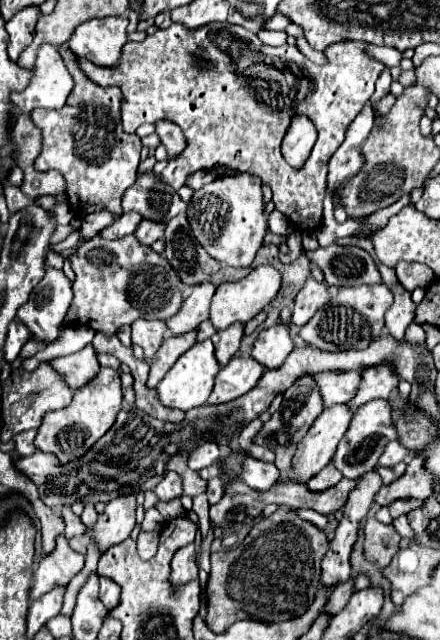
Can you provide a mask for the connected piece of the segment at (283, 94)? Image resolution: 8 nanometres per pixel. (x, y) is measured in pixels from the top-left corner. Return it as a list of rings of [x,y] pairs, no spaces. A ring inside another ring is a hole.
[[[216,23],[204,29],[184,29],[184,25],[170,25],[164,31],[148,35],[140,43],[126,43],[122,47],[122,57],[114,67],[98,67],[88,59],[78,57],[78,65],[90,81],[102,87],[116,85],[122,91],[122,125],[126,133],[134,133],[142,123],[158,123],[162,119],[176,123],[188,141],[188,147],[162,171],[162,181],[172,189],[180,189],[188,175],[200,169],[214,169],[216,165],[226,165],[236,171],[248,171],[258,175],[264,183],[272,187],[272,201],[278,211],[282,211],[294,225],[296,231],[314,231],[322,225],[322,201],[326,193],[326,173],[328,157],[344,141],[344,129],[360,113],[364,103],[374,93],[374,83],[384,69],[380,61],[366,53],[364,41],[336,43],[324,51],[326,63],[316,65],[306,59],[296,47],[268,47],[258,43],[252,31],[238,25]],[[196,57],[202,57],[208,67],[200,67]],[[306,115],[318,129],[318,141],[302,169],[292,169],[280,153],[280,143],[290,127],[292,117]]]

